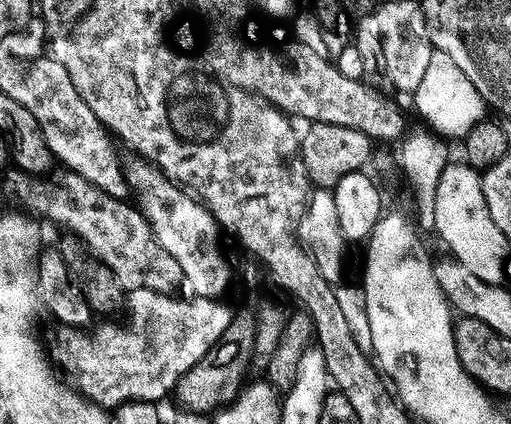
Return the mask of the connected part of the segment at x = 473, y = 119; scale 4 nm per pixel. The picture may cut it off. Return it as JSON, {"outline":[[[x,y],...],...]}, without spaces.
{"outline":[[[433,50],[431,53],[428,68],[424,74],[422,82],[413,94],[412,99],[417,111],[424,117],[423,121],[432,131],[445,138],[451,137],[465,138],[470,130],[485,118],[484,99],[472,81],[472,77],[461,69],[457,60],[450,54]]]}

